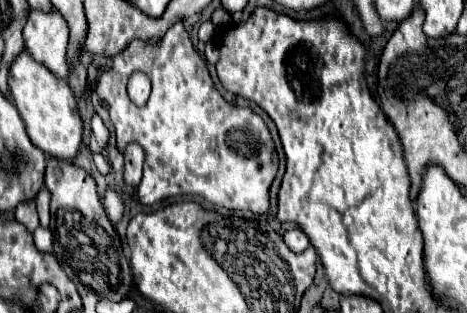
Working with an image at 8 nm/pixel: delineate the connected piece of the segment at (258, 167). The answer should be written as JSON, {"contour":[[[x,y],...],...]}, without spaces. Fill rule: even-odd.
{"contour":[[[182,23],[172,25],[170,31],[164,35],[164,39],[156,45],[134,39],[124,51],[114,55],[112,67],[106,73],[102,73],[102,77],[96,83],[96,93],[102,101],[108,103],[110,119],[116,127],[116,139],[120,149],[124,149],[130,141],[136,141],[148,153],[144,177],[138,187],[138,199],[144,205],[152,205],[168,197],[192,193],[192,195],[202,195],[210,203],[222,205],[226,209],[242,209],[242,211],[252,211],[256,215],[268,211],[270,185],[278,171],[278,153],[272,147],[272,143],[264,139],[260,151],[258,141],[252,137],[252,135],[262,135],[262,131],[268,131],[268,125],[252,109],[230,105],[220,95],[220,91],[212,83],[206,61],[194,49],[188,31],[184,29]],[[138,69],[146,71],[152,81],[152,93],[144,107],[136,107],[130,101],[126,91],[126,79],[130,77],[132,71]]]}

